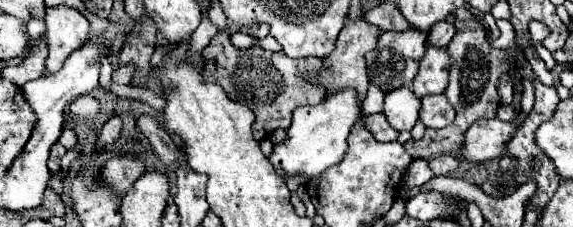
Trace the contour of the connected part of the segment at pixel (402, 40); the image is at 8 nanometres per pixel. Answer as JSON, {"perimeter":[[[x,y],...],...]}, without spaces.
{"perimeter":[[[409,28],[405,32],[381,32],[377,40],[377,50],[373,50],[373,56],[365,58],[369,82],[379,86],[383,94],[397,90],[401,86],[411,86],[419,70],[419,60],[425,54],[425,44],[427,44],[427,34],[417,32],[415,28]]]}

